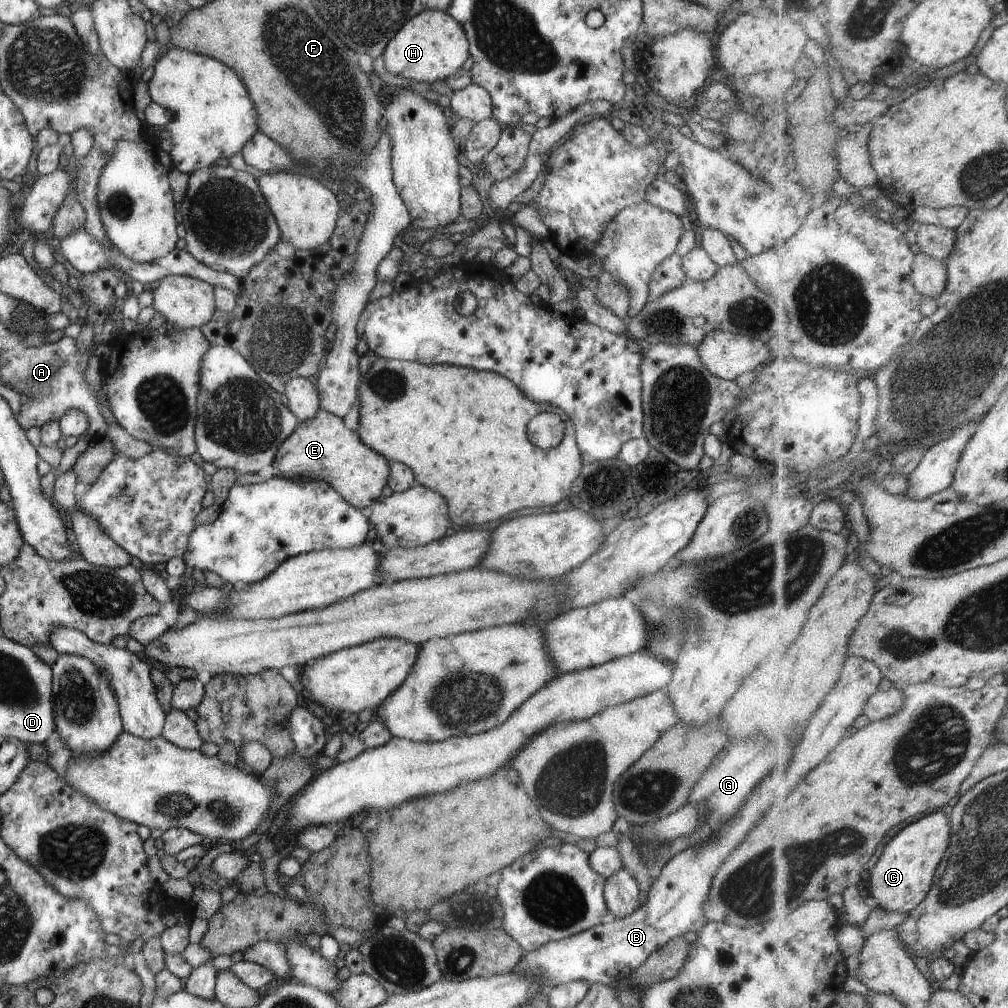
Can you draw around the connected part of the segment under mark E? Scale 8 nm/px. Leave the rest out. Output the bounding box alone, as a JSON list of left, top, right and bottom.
[267,408,389,512]

